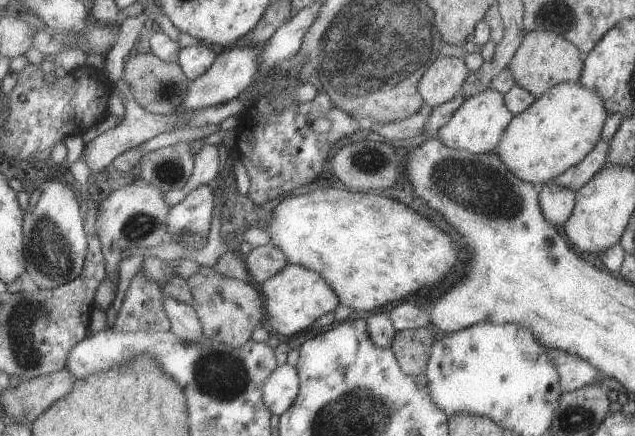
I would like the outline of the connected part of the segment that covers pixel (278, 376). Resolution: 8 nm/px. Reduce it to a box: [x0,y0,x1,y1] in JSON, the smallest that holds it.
[265,364,302,418]

